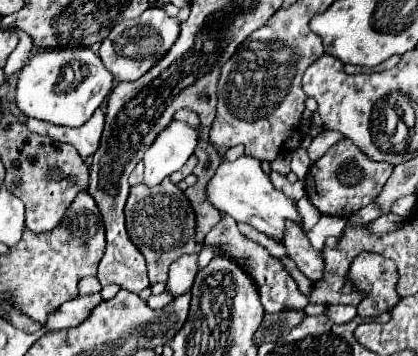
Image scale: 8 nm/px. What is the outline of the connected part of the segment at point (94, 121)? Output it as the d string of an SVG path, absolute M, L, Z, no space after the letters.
M97 110L81 128L61 128L61 126L53 126L53 124L41 124L41 120L33 120L33 118L27 118L23 124L29 132L49 136L57 142L71 144L81 154L81 158L87 158L87 156L95 154L99 148L105 114L101 110Z

